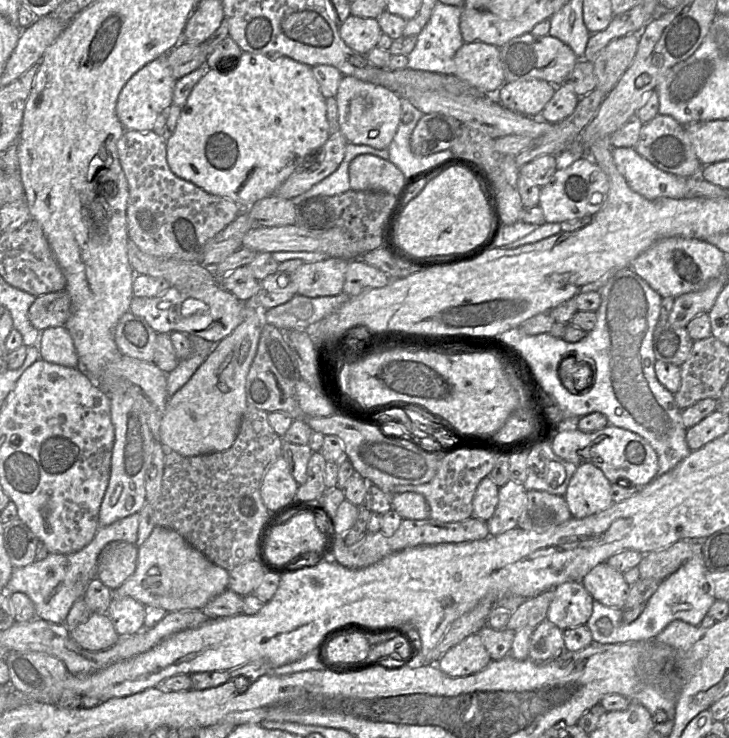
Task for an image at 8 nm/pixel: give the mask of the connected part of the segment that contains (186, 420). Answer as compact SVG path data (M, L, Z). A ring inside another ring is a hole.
M245 303L243 321L217 344L191 379L168 399L160 427L160 442L167 450L192 457L222 452L233 445L248 405L246 378L264 324L263 311Z

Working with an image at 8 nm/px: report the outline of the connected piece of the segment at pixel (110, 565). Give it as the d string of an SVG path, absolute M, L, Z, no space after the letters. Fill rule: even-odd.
M124 541L107 544L98 557L97 578L115 590L120 587L136 570L138 547Z

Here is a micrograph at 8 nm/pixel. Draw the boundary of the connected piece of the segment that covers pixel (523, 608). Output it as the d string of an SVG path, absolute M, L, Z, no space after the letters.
M553 590L526 599L514 611L505 626L508 630L516 631L522 627L536 627L546 619L549 604L553 598Z

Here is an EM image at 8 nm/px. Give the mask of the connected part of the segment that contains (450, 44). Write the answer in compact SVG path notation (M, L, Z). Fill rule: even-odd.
M438 1L434 6L430 19L417 35L417 42L412 52L407 56L407 68L425 70L442 74L455 74L454 56L464 44L460 32L460 16L462 7L446 5Z

